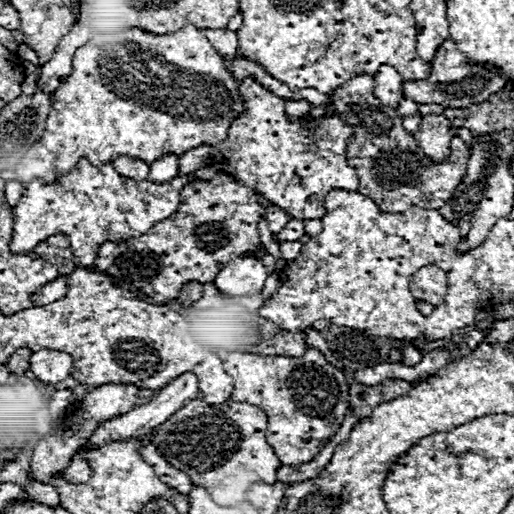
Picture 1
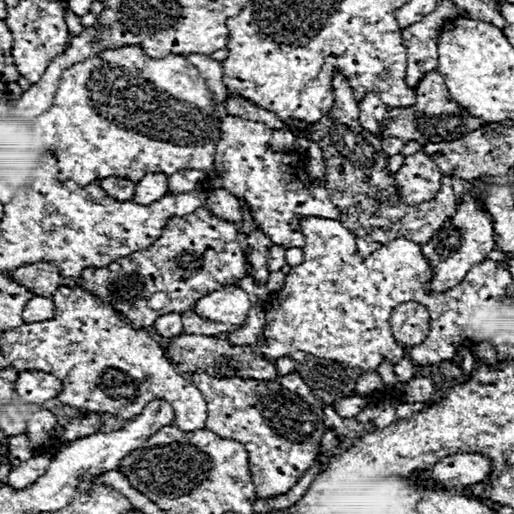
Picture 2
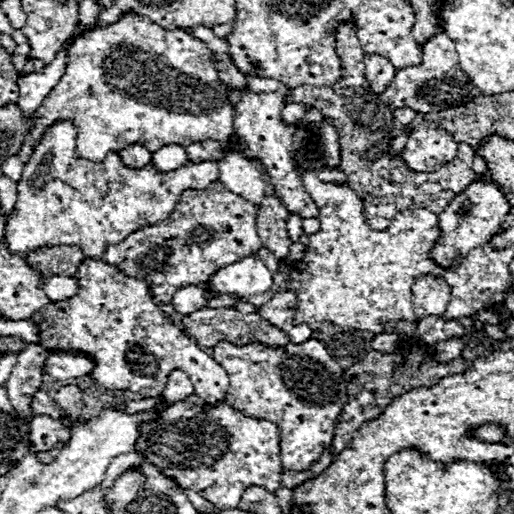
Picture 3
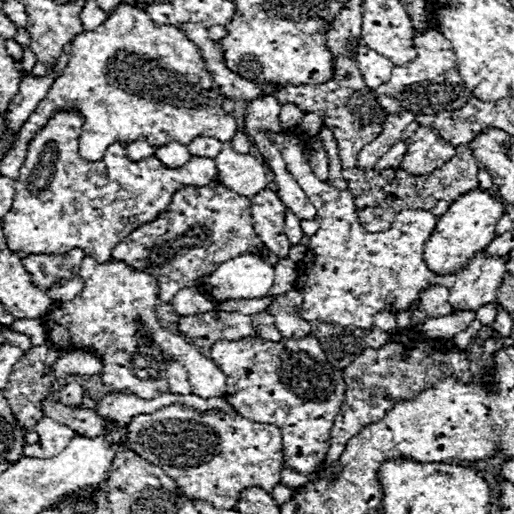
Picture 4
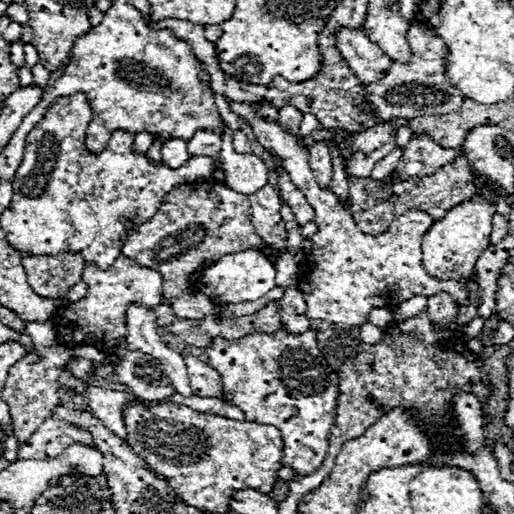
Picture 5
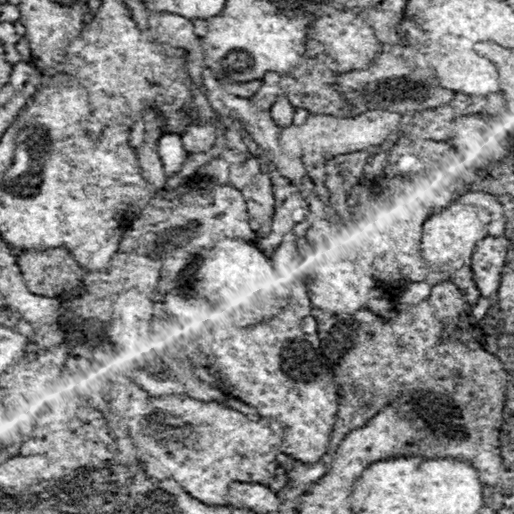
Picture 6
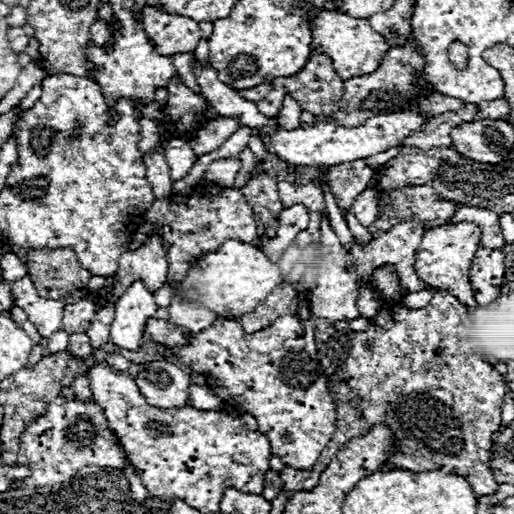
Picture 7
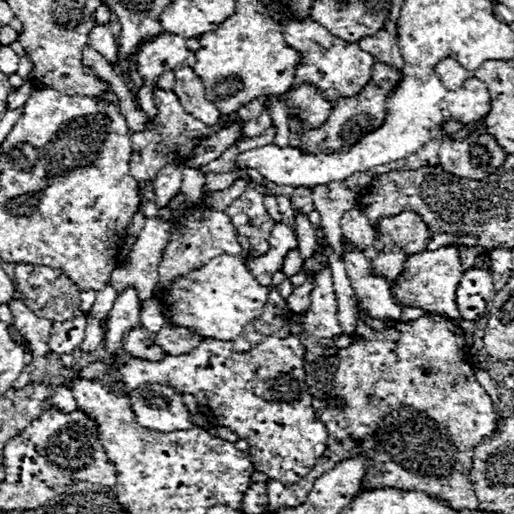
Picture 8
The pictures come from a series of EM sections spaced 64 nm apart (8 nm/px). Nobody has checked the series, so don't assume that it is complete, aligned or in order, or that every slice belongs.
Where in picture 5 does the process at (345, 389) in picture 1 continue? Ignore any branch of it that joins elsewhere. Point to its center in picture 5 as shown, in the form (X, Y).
(282, 381)

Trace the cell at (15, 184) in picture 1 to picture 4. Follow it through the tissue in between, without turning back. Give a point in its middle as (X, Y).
(2, 192)

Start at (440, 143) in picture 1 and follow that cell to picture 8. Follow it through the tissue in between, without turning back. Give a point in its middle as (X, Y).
(502, 210)

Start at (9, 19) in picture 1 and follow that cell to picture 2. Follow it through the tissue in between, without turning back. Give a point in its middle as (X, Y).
(3, 41)

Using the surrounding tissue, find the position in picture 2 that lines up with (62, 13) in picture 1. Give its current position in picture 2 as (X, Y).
(52, 35)

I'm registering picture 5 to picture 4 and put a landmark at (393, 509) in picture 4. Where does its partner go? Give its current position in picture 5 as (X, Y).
(393, 509)

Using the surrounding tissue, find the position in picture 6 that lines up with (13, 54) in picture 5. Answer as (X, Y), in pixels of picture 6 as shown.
(5, 53)

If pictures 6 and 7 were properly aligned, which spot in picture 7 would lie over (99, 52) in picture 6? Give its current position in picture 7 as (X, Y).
(107, 55)

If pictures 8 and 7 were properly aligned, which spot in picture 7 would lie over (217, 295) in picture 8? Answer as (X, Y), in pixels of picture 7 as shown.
(228, 276)

